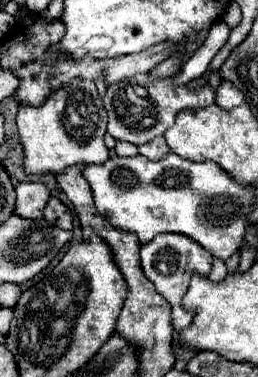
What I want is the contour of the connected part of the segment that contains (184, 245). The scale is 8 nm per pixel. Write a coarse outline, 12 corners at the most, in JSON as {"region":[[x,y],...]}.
{"region":[[161,234],[141,246],[143,274],[173,308],[173,330],[189,328],[181,306],[193,274],[213,256],[187,236]]}

